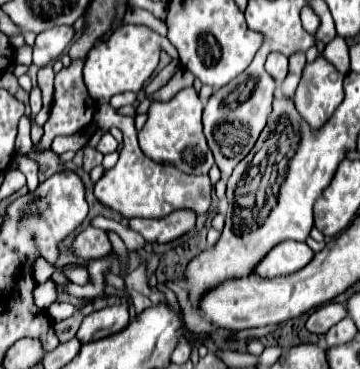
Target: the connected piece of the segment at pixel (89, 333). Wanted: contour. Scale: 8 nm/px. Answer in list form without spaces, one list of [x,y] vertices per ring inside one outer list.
[[[128,302],[122,304],[114,304],[114,306],[106,306],[98,312],[92,312],[90,316],[84,318],[76,338],[86,344],[92,340],[100,340],[106,338],[110,334],[116,334],[120,330],[124,330],[130,322],[130,312],[128,312]]]

